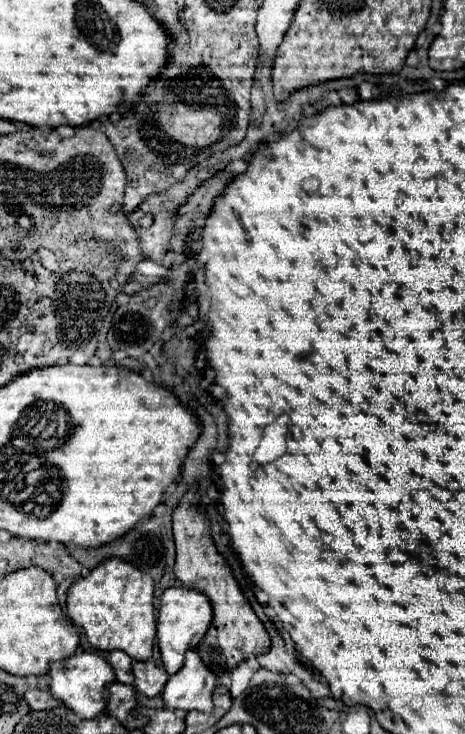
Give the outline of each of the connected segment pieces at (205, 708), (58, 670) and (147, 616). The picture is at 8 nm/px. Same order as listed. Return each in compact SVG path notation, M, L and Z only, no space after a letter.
M188 650L182 668L168 678L162 700L170 710L212 712L212 690L216 676L204 666L196 650Z
M82 652L66 660L50 664L50 692L54 698L64 702L78 718L94 718L104 710L108 700L108 686L114 682L112 666L94 652Z
M108 558L88 576L70 586L66 606L74 624L84 628L88 642L98 650L122 650L134 660L148 660L154 648L156 616L154 616L154 584L152 578L120 558Z

